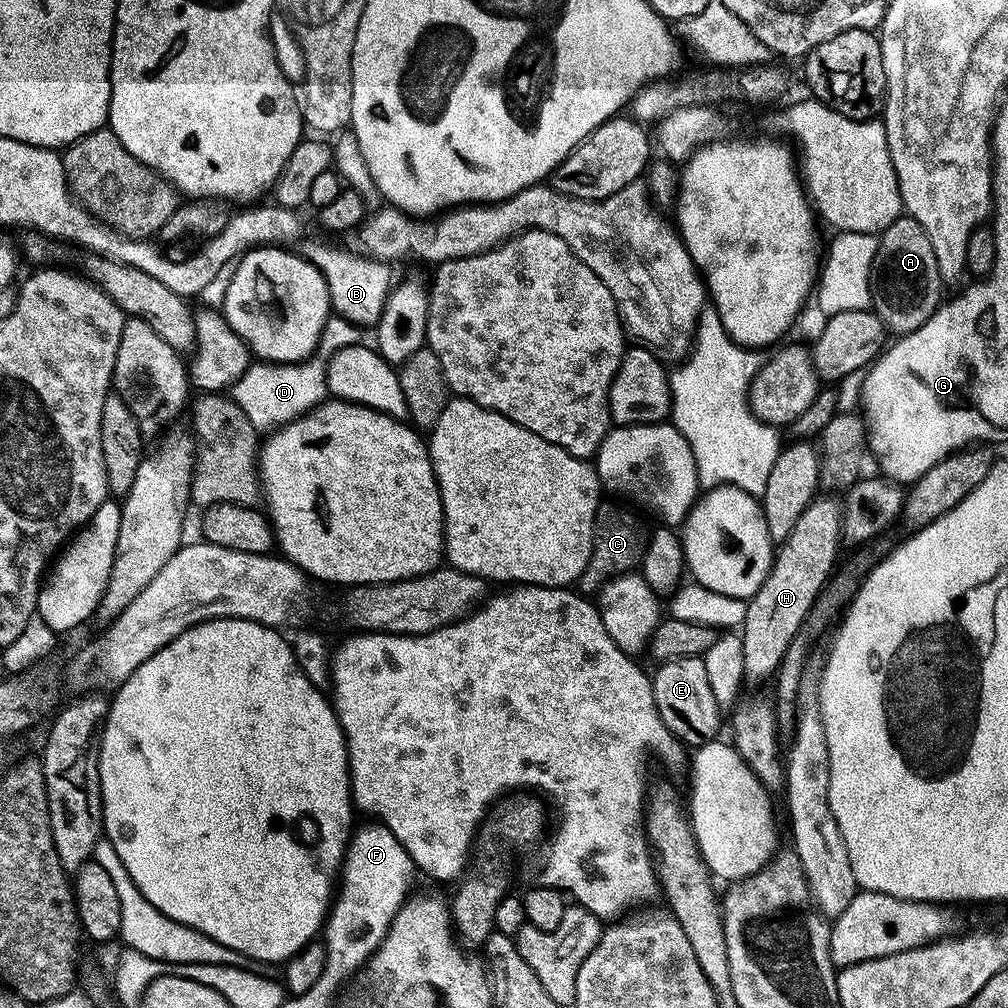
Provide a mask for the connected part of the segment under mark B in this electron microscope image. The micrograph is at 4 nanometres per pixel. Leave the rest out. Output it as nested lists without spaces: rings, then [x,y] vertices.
[[[308,244],[302,249],[303,255],[311,264],[315,264],[324,276],[328,287],[330,308],[335,315],[346,318],[350,323],[363,326],[376,325],[384,312],[384,303],[393,287],[392,272],[387,263],[373,260],[359,251],[347,252],[344,248],[331,248],[328,244]]]

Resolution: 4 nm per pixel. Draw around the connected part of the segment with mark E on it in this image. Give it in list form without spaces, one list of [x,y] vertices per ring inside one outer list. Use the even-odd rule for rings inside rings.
[[[686,656],[661,663],[656,669],[658,669],[657,672],[652,676],[652,693],[664,725],[685,746],[699,746],[717,739],[721,735],[722,711],[715,702],[710,681],[706,678],[703,659],[699,656]]]

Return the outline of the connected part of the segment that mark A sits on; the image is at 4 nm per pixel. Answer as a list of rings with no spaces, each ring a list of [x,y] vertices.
[[[902,214],[894,222],[890,222],[890,226],[886,226],[886,230],[879,233],[879,238],[878,254],[874,254],[872,263],[871,311],[876,312],[878,318],[882,318],[889,333],[901,337],[918,330],[918,326],[925,324],[942,303],[942,277],[938,270],[938,258],[934,258],[934,246],[930,246],[930,237],[927,236],[926,230],[922,230],[920,223],[910,215]]]

